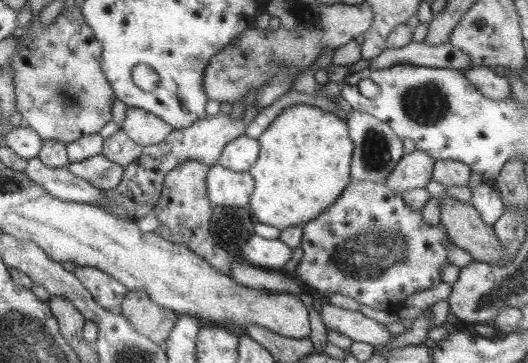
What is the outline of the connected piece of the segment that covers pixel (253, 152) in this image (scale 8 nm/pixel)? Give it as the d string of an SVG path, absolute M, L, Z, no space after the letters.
M243 135L227 143L227 147L223 150L217 164L235 172L247 172L259 156L260 144L258 139Z

